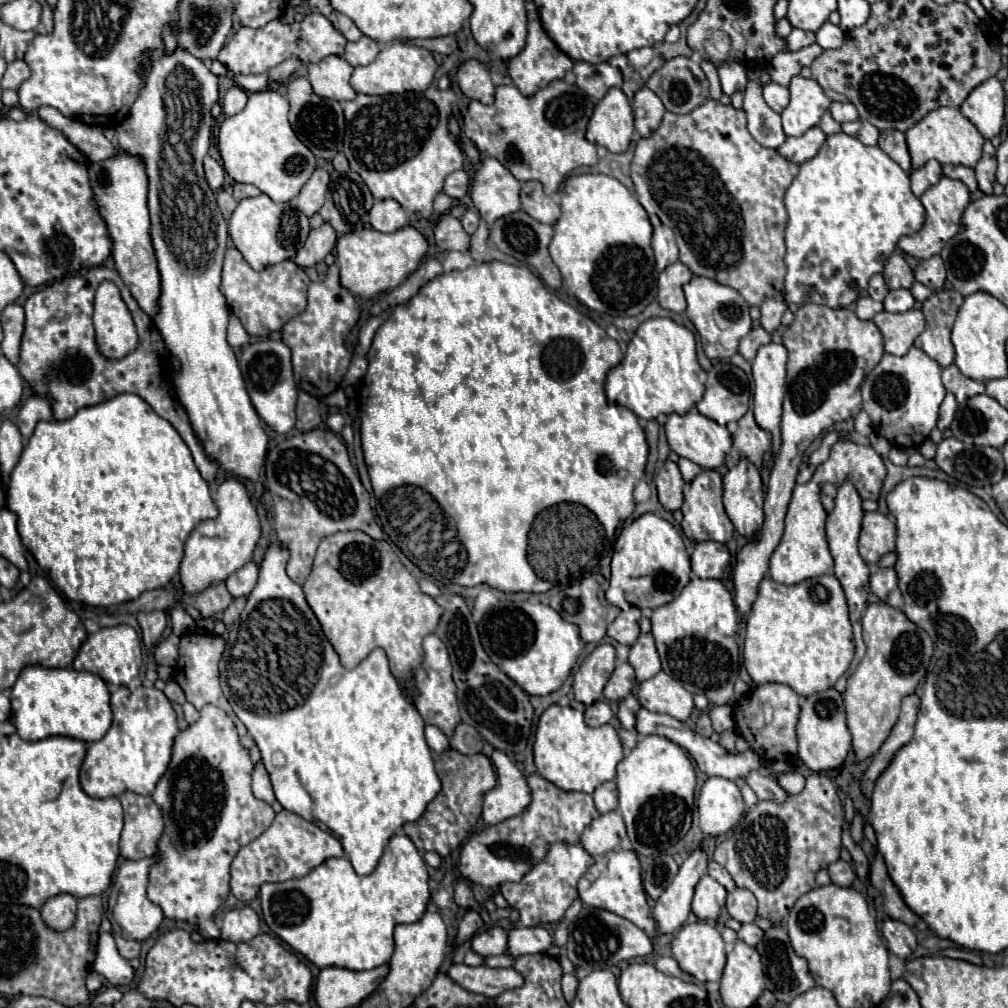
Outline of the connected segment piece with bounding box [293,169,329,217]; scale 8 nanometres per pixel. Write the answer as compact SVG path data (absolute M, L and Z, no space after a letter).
M315 169L311 179L303 185L301 193L293 201L299 211L303 211L307 217L315 215L323 203L325 203L325 193L329 187L329 173L325 169Z

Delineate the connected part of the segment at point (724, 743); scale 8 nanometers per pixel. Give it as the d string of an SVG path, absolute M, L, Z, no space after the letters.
M729 729L729 731L725 731L725 733L721 733L721 739L719 739L719 745L723 747L723 749L727 749L729 753L737 753L737 749L735 749L735 741L737 741L737 731L733 731L733 729Z

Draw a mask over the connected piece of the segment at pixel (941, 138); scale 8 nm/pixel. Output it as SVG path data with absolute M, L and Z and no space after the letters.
M939 107L937 111L931 111L929 115L925 115L925 119L913 125L905 133L905 137L907 137L913 169L923 167L931 159L937 159L943 165L951 163L951 165L975 167L977 161L981 159L983 141L985 141L977 131L977 127L969 119L965 119L959 109L953 109L953 107Z

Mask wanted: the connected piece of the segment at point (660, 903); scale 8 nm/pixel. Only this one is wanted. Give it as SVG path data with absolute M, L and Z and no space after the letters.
M695 849L687 861L681 865L673 883L663 891L653 909L653 919L661 935L675 933L683 927L691 913L691 897L701 875L707 873L707 855Z

